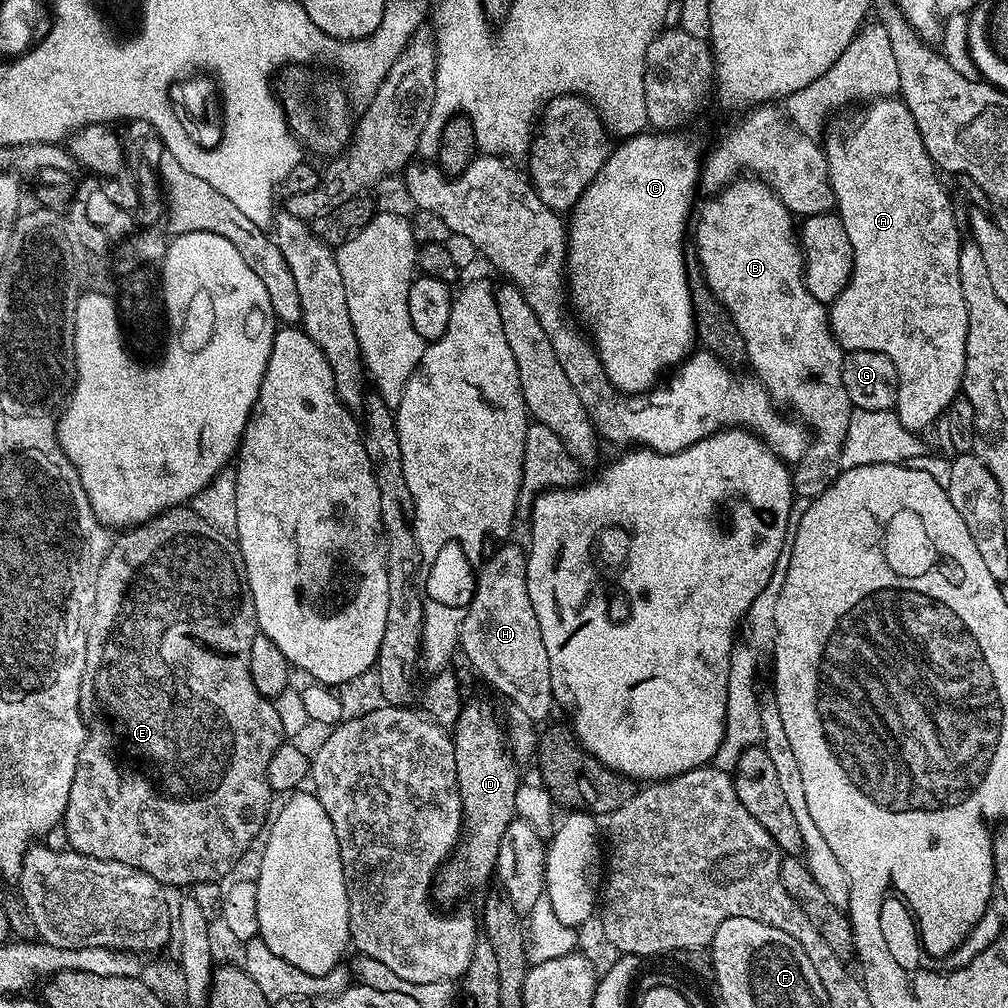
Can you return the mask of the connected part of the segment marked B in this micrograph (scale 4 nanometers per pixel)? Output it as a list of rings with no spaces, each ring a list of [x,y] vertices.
[[[736,178],[731,184],[724,185],[719,192],[715,193],[704,204],[704,209],[700,212],[700,221],[695,221],[694,232],[696,228],[696,256],[704,281],[708,284],[708,289],[718,298],[718,302],[722,302],[722,306],[729,314],[732,315],[734,326],[738,326],[738,334],[742,334],[744,339],[744,350],[746,353],[747,363],[752,364],[751,371],[757,380],[764,385],[764,389],[768,391],[769,396],[777,405],[783,406],[789,413],[795,414],[811,432],[811,440],[804,456],[799,457],[795,461],[792,473],[792,491],[797,497],[808,496],[807,498],[815,498],[822,495],[829,486],[831,486],[836,477],[840,475],[842,469],[840,467],[840,454],[843,450],[843,440],[847,436],[847,426],[850,422],[851,414],[854,409],[847,397],[846,389],[842,382],[842,370],[845,349],[832,336],[832,328],[828,325],[829,309],[825,305],[818,302],[818,298],[814,298],[810,294],[810,290],[804,285],[804,254],[800,250],[800,241],[798,239],[798,228],[794,223],[792,211],[780,201],[778,194],[770,185],[765,184],[759,178]]]

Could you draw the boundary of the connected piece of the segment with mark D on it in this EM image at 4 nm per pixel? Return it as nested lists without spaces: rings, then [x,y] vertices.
[[[472,700],[469,704],[467,701],[461,707],[454,725],[452,745],[464,822],[463,839],[452,849],[451,856],[440,865],[434,877],[431,895],[444,904],[462,899],[467,892],[493,879],[499,840],[512,820],[517,819],[514,794],[518,794],[522,783],[522,777],[516,773],[518,761],[506,739],[505,725],[500,725],[490,701]]]

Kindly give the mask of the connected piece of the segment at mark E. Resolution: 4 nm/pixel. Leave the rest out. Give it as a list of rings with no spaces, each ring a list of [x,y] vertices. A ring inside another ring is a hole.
[[[181,506],[178,508],[168,508],[162,514],[158,514],[153,520],[147,520],[145,524],[137,524],[127,530],[121,531],[120,536],[111,541],[108,545],[108,553],[102,562],[102,570],[98,570],[98,582],[96,583],[96,593],[94,594],[94,606],[92,614],[88,621],[88,637],[86,638],[86,670],[82,674],[82,686],[80,687],[80,714],[86,721],[86,735],[84,745],[78,758],[78,766],[74,770],[74,782],[70,782],[70,798],[66,802],[62,829],[64,836],[68,839],[67,847],[71,851],[98,858],[99,860],[109,860],[110,862],[122,862],[126,866],[134,866],[134,870],[142,870],[150,874],[159,884],[169,886],[169,884],[186,884],[193,886],[198,883],[214,883],[223,881],[223,876],[228,876],[236,868],[236,863],[244,856],[244,851],[257,840],[265,831],[266,821],[269,819],[270,811],[268,807],[272,804],[274,791],[267,782],[267,767],[270,765],[270,758],[274,754],[285,734],[282,728],[282,722],[279,721],[278,710],[275,709],[271,699],[264,697],[254,686],[254,679],[251,677],[250,670],[250,648],[254,641],[258,629],[256,627],[256,618],[258,613],[254,610],[254,598],[248,589],[248,579],[244,577],[244,559],[240,557],[240,549],[229,537],[223,536],[210,522],[203,520],[196,511],[190,506]]]

